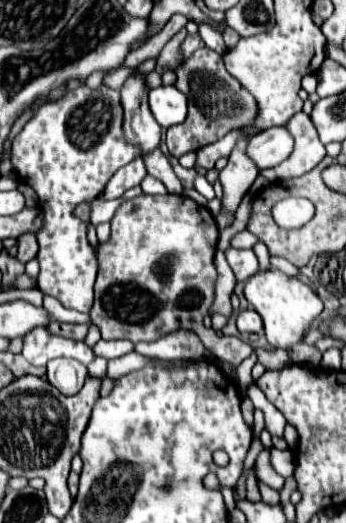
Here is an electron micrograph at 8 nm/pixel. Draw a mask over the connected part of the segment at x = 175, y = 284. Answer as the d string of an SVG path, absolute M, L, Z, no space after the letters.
M140 194L132 200L126 200L116 216L112 218L112 236L108 244L98 246L98 278L94 286L94 306L90 312L92 324L98 326L104 340L126 338L130 342L150 342L158 340L164 334L170 334L178 328L192 330L200 336L206 350L238 366L244 358L252 354L252 346L238 337L216 336L214 330L204 328L202 320L210 312L214 302L214 284L216 284L216 268L214 268L214 252L218 242L218 228L214 216L206 206L196 204L194 200L180 194L164 194L164 196L148 196Z

